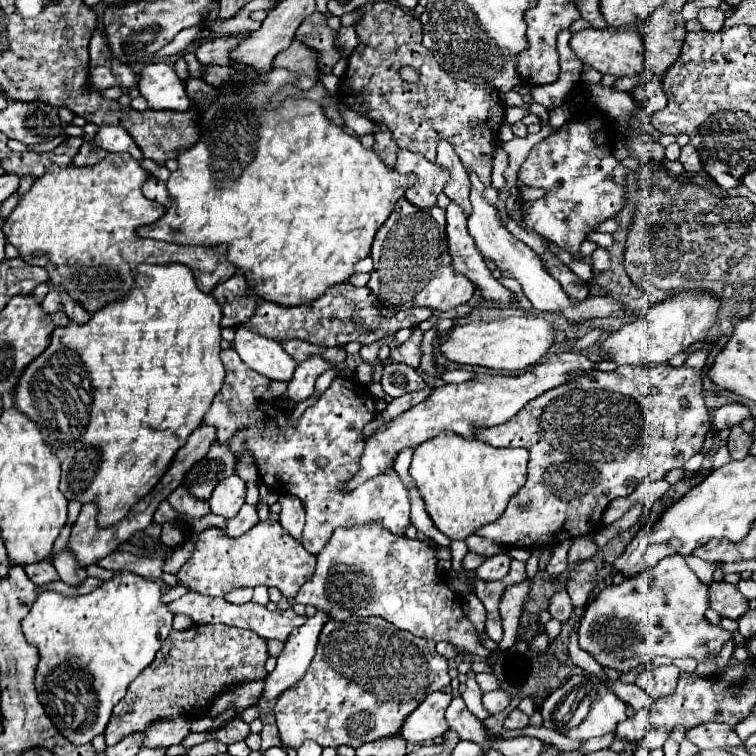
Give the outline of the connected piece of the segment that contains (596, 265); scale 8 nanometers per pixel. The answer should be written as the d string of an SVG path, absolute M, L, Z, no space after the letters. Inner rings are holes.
M598 246L592 256L590 256L590 266L592 266L592 272L598 272L598 274L604 274L608 272L612 260L610 260L610 252L602 246Z

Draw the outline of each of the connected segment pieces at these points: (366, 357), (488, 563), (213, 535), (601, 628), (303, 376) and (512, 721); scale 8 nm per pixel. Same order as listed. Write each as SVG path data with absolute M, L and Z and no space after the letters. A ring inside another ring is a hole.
M386 336L381 340L374 342L372 345L363 345L359 351L359 354L364 362L367 363L377 363L378 361L378 351L383 345L389 345L394 336Z
M506 552L490 556L484 560L482 566L476 568L476 576L480 580L488 580L488 582L490 580L502 580L510 570L510 562L512 562L512 558Z
M264 520L240 538L228 538L218 528L206 528L198 534L198 544L192 558L178 570L178 584L208 596L226 596L244 586L276 586L286 598L294 598L298 588L314 574L316 556L308 554L280 522Z
M666 556L656 566L648 568L646 572L638 574L636 578L628 578L618 586L604 588L598 598L586 608L580 628L578 628L578 644L590 656L596 658L598 664L616 668L620 672L628 672L640 664L648 664L656 656L670 656L670 658L684 658L692 656L696 662L702 662L708 654L718 654L720 646L732 638L732 634L720 626L710 624L704 618L708 608L708 586L700 582L700 578L686 566L682 556Z
M316 354L312 358L306 358L304 362L300 362L294 370L294 378L288 384L286 398L294 400L294 402L306 400L314 392L316 378L326 370L328 370L328 364L324 362L324 358L320 358Z
M516 708L516 710L512 710L512 712L506 716L504 728L524 728L524 726L528 726L528 720L530 720L530 718Z

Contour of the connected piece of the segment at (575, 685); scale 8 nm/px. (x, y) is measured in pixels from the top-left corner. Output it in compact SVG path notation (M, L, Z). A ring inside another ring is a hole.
M578 674L546 698L540 714L544 718L544 728L552 728L568 738L588 740L592 736L604 736L614 732L618 722L626 720L626 704L616 698L596 676Z

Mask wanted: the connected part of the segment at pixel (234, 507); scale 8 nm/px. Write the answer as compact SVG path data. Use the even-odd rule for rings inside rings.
M232 474L214 488L208 500L210 512L220 514L224 518L234 518L244 504L244 496L246 496L246 482L238 474Z

